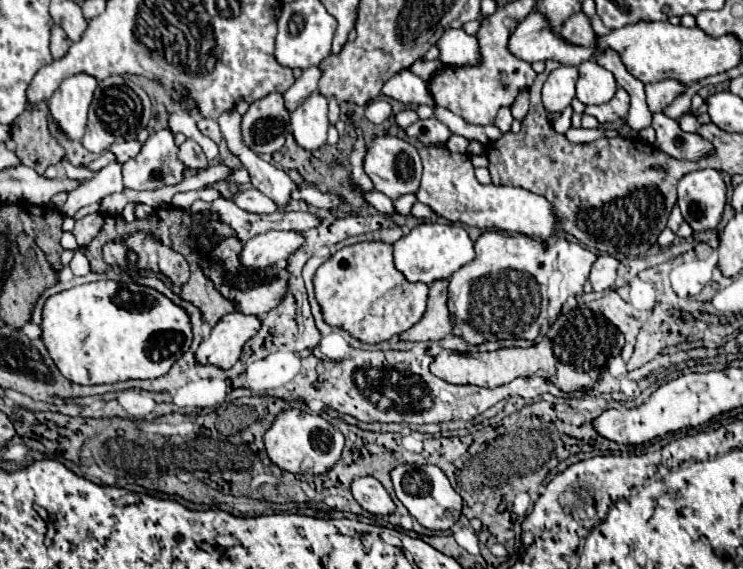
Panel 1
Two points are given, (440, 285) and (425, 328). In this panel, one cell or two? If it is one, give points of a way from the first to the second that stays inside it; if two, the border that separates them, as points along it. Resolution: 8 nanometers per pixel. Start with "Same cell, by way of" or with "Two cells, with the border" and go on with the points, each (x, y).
Same cell, by way of (434, 307)

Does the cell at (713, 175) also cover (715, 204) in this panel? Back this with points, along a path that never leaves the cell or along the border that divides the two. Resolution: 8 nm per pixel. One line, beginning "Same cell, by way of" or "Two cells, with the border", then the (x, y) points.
Same cell, by way of (717, 189)

